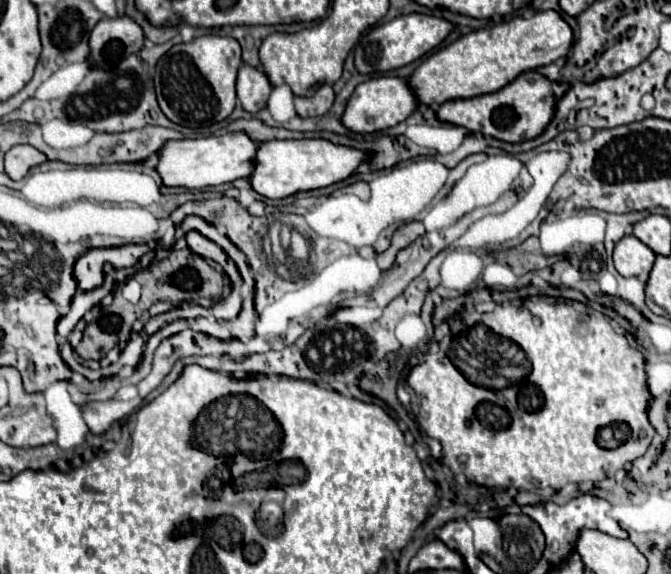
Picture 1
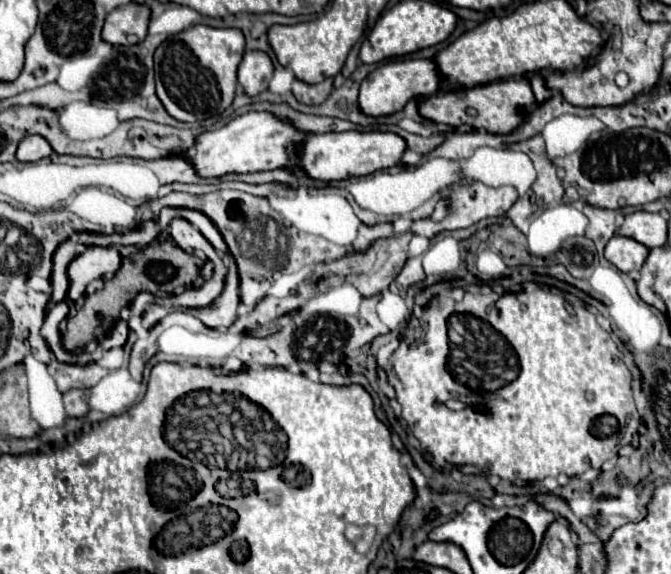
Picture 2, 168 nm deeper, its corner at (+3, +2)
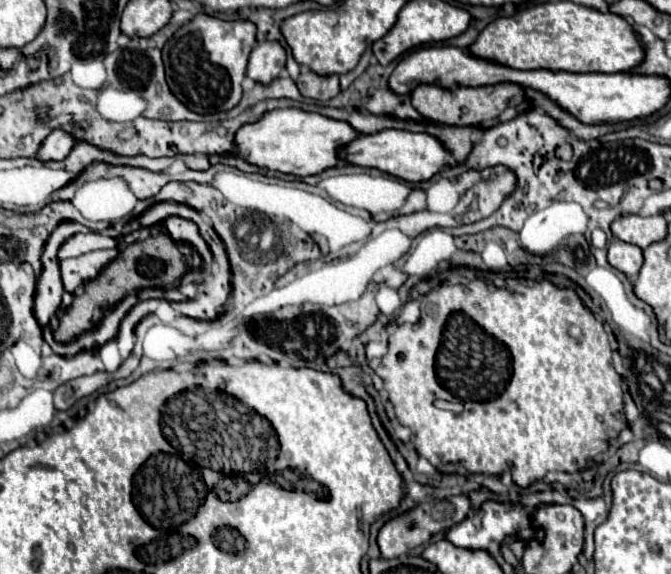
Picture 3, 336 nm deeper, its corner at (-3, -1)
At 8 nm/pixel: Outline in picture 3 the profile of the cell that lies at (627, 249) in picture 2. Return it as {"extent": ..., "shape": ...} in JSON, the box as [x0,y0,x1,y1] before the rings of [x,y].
{"extent":[608,240,642,282],"shape":[[[612,240],[608,246],[608,264],[626,274],[630,282],[634,282],[642,268],[642,250],[636,248],[634,244]]]}

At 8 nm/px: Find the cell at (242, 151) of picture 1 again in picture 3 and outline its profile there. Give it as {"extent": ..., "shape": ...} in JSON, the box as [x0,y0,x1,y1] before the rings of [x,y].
{"extent":[236,108,360,176],"shape":[[[288,108],[272,110],[264,114],[262,120],[258,120],[256,124],[242,126],[240,132],[236,132],[236,148],[240,152],[248,152],[246,160],[260,168],[278,170],[294,176],[310,176],[338,166],[342,162],[338,150],[358,136],[360,132],[356,132],[344,120],[334,120],[300,108]]]}

